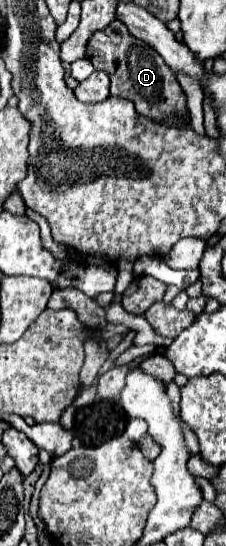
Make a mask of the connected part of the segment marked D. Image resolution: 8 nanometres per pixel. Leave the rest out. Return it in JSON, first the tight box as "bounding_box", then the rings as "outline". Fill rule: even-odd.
{"bounding_box":[86,20,188,120],"outline":[[[114,20],[102,32],[90,38],[86,48],[86,58],[92,62],[96,70],[104,70],[110,76],[110,96],[132,100],[136,110],[150,120],[166,120],[170,116],[188,114],[186,96],[174,76],[174,72],[162,62],[156,50],[150,50],[146,42],[138,42],[138,38],[130,38],[126,26]]]}

